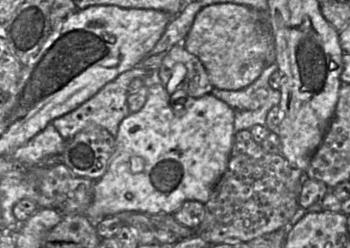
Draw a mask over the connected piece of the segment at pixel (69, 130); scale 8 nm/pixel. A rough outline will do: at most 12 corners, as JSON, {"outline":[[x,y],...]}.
{"outline":[[134,67],[52,121],[70,140],[89,125],[116,137],[131,112],[129,84],[152,68]]}

